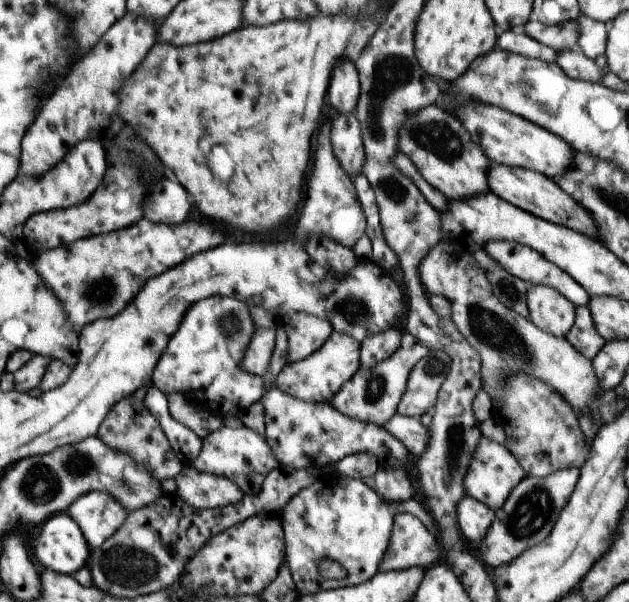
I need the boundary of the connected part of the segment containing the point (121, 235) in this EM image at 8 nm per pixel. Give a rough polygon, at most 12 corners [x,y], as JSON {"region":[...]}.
{"region":[[142,217],[31,264],[78,335],[219,234]]}

